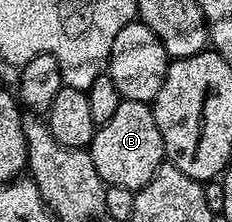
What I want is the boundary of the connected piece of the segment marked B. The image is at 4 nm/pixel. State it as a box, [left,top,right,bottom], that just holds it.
[89,98,165,191]

